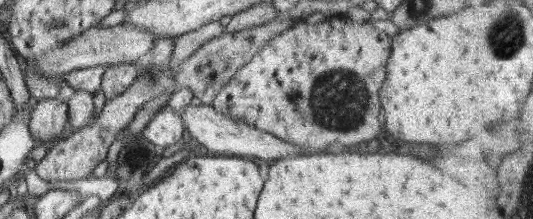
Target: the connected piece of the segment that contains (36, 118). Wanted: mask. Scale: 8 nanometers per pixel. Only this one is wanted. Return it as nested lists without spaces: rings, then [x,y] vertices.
[[[43,98],[31,108],[28,126],[37,142],[45,142],[68,133],[68,121],[68,102],[59,98]]]

